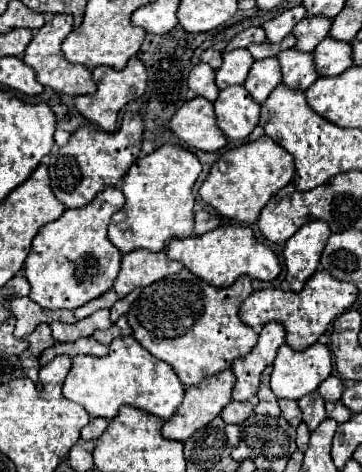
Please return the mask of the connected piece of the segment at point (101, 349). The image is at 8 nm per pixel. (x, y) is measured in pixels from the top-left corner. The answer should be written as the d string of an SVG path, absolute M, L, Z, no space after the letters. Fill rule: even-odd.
M83 337L77 339L73 343L55 343L53 347L45 349L43 355L39 357L41 365L47 365L55 355L67 355L67 357L75 357L75 355L95 355L95 357L103 357L107 353L107 345L95 341L93 337Z

